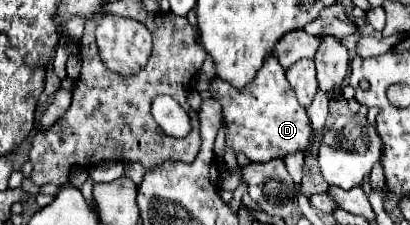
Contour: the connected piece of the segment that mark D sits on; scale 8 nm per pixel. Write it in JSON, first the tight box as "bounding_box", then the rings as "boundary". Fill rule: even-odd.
{"bounding_box":[209,55,313,161],"boundary":[[[275,55],[265,57],[265,65],[257,71],[257,77],[249,85],[245,85],[243,89],[235,89],[227,81],[215,77],[209,83],[209,95],[213,99],[217,99],[223,107],[223,119],[227,123],[227,145],[233,147],[237,153],[247,155],[247,159],[251,159],[251,161],[269,161],[273,157],[285,157],[289,153],[307,151],[311,147],[313,129],[311,129],[309,117],[305,113],[305,107],[299,105],[287,77],[285,77],[285,69],[279,65]]]}

